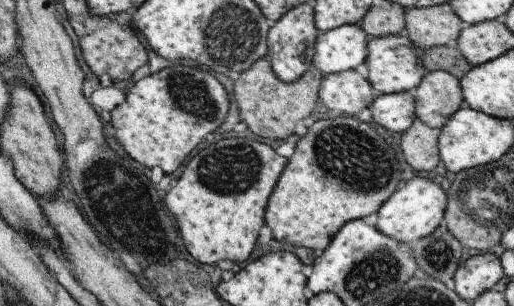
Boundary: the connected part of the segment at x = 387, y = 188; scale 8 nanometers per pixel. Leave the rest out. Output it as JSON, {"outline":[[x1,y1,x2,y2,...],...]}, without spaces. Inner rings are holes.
{"outline":[[343,115,316,121,307,134,297,142,295,154,289,158,275,190,269,197,265,210,265,225,269,226,274,240,291,246,303,246,309,250,324,251,347,222,377,212,391,193,403,184,401,166,395,156,393,147,375,128,356,117]]}

